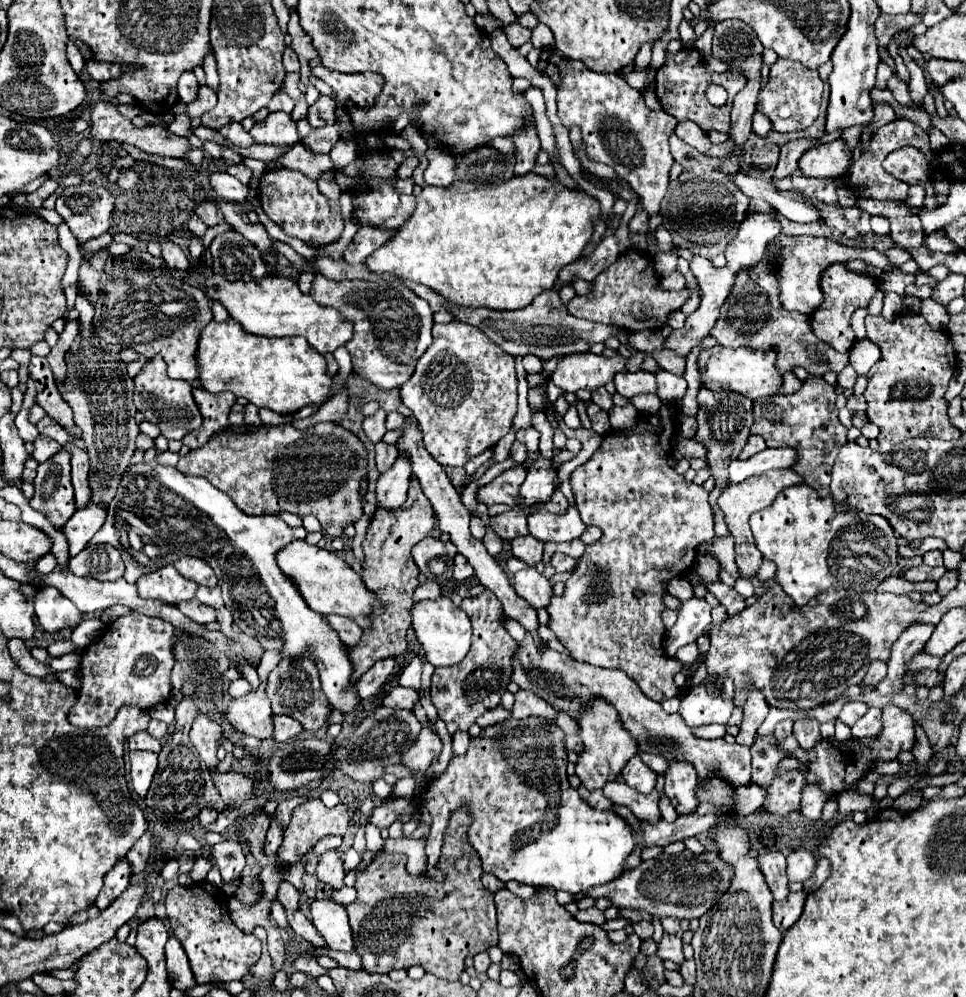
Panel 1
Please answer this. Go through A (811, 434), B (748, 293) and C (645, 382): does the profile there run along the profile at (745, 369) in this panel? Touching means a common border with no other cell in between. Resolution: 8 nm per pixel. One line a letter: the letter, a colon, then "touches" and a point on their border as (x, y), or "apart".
A: touches (766, 395)
B: touches (756, 349)
C: apart

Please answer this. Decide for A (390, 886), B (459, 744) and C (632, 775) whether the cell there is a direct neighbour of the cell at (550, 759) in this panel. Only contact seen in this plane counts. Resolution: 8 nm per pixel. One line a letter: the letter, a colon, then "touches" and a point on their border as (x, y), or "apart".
A: touches (443, 843)
B: touches (466, 750)
C: apart

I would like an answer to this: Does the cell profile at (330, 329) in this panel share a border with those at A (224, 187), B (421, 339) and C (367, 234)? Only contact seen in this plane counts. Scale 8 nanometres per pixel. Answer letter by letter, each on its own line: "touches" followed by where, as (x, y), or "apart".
A: apart
B: touches (338, 311)
C: apart

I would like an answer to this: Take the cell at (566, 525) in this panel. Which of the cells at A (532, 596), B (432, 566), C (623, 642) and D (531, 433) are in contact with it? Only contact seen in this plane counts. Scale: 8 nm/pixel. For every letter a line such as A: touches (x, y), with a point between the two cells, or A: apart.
A: apart
B: apart
C: touches (580, 516)
D: apart

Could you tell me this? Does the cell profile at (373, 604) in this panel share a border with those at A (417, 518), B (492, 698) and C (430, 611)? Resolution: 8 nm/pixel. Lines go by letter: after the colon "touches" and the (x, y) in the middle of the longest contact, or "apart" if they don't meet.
A: touches (377, 597)
B: apart
C: apart

